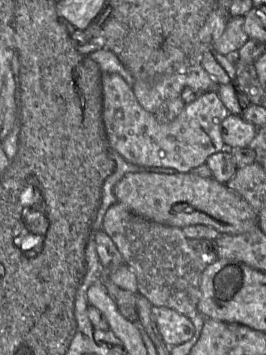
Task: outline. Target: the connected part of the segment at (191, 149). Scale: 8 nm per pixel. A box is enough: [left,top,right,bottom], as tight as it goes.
[102,73,230,173]

